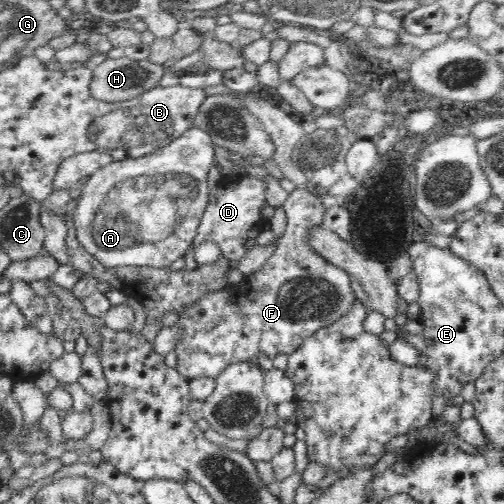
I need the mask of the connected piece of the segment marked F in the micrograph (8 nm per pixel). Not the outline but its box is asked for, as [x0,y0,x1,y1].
[173,186,358,380]

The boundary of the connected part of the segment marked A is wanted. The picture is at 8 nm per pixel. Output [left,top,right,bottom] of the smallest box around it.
[72,126,215,268]

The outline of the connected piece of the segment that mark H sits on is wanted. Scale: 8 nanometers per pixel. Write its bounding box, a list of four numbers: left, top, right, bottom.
[90,58,164,103]

